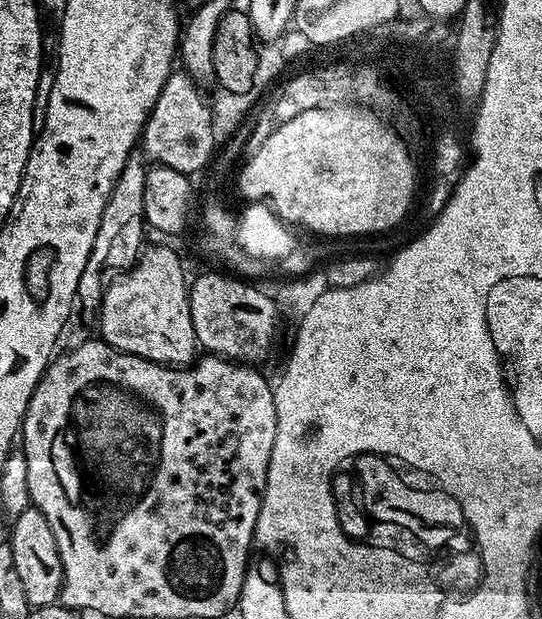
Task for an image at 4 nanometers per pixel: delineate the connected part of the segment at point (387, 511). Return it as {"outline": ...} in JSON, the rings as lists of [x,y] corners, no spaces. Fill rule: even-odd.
{"outline":[[[362,455],[356,460],[356,479],[360,503],[367,513],[382,523],[390,523],[406,529],[421,544],[437,549],[445,544],[463,528],[465,517],[457,499],[443,489],[423,488],[418,493],[408,491],[396,476],[395,470],[388,471],[386,458],[378,455]]]}

